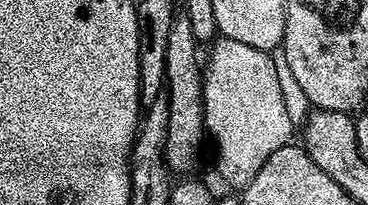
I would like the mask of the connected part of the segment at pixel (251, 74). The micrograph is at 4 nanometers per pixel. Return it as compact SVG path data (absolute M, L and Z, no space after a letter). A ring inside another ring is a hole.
M221 37L212 48L204 72L204 125L210 131L211 141L216 141L216 154L220 157L216 170L221 180L228 188L243 188L258 176L262 164L278 148L293 141L294 127L290 116L286 116L286 100L282 100L278 72L269 51L226 37Z

